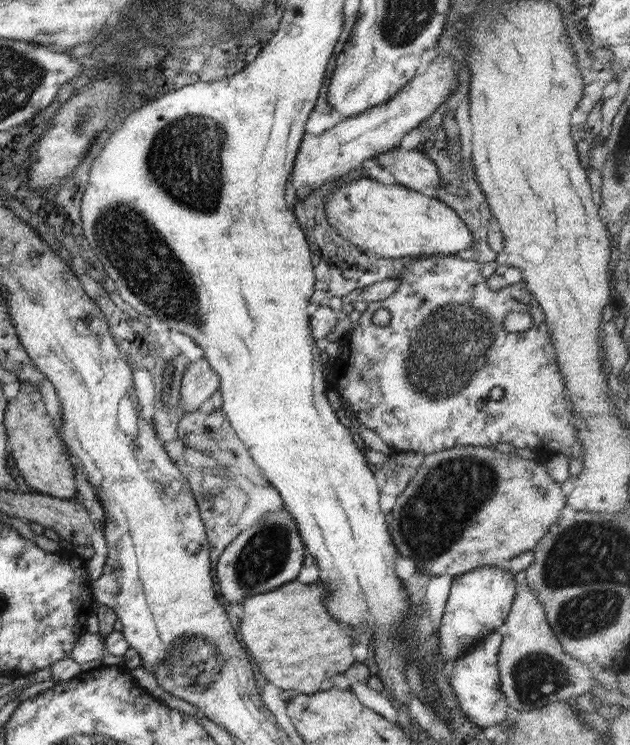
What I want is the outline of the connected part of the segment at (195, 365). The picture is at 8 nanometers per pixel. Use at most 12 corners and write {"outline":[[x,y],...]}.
{"outline":[[206,359],[191,362],[180,390],[183,411],[209,407],[220,378]]}

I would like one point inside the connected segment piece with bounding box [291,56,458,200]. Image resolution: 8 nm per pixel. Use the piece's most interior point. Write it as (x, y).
(321, 159)

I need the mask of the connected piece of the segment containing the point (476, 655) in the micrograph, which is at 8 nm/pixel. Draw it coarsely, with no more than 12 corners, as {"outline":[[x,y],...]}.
{"outline":[[484,636],[454,661],[458,706],[480,728],[502,725],[503,637]]}

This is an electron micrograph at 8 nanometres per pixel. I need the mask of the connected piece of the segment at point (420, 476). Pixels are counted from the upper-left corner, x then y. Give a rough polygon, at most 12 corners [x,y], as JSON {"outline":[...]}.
{"outline":[[425,455],[388,515],[430,576],[506,566],[560,519],[541,461]]}

